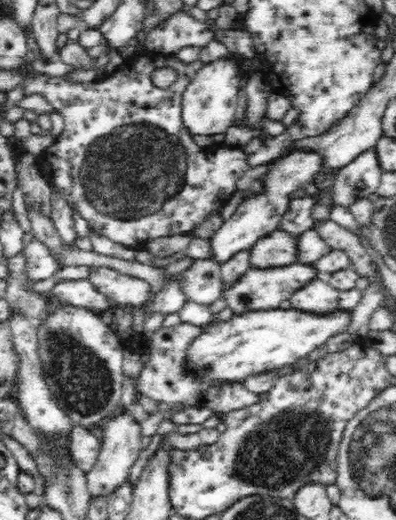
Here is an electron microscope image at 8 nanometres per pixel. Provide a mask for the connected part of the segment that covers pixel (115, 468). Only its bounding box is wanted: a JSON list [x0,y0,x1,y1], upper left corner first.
[85,410,142,499]

